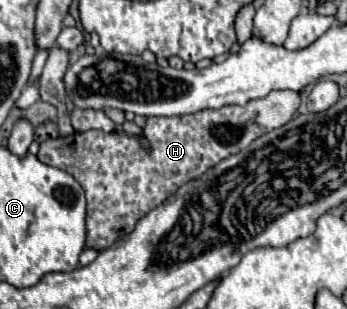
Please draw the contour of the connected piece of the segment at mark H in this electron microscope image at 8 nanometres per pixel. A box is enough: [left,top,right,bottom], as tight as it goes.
[38,91,298,251]

